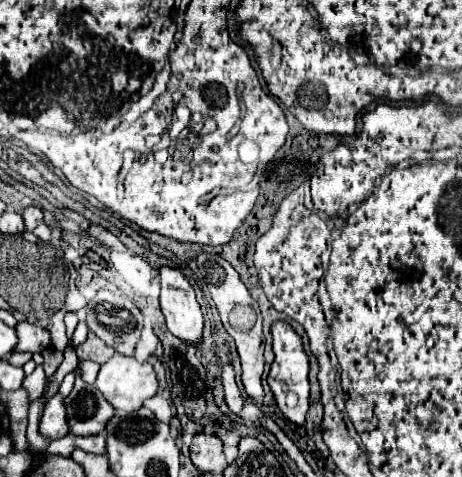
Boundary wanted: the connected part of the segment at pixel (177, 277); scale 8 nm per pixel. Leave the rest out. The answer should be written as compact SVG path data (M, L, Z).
M160 267L158 271L162 283L160 307L170 333L188 343L200 343L204 319L200 313L200 305L194 297L192 285L178 269Z

